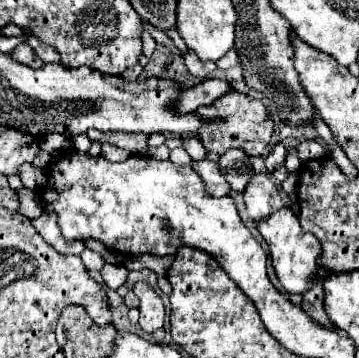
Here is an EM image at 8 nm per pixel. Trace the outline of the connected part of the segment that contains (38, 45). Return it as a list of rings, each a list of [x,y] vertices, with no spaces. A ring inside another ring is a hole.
[[[26,36],[26,42],[32,46],[32,50],[34,50],[46,64],[50,64],[50,62],[60,62],[60,54],[56,52],[56,48],[52,48],[52,46],[48,46],[48,44],[42,44],[36,36]]]

